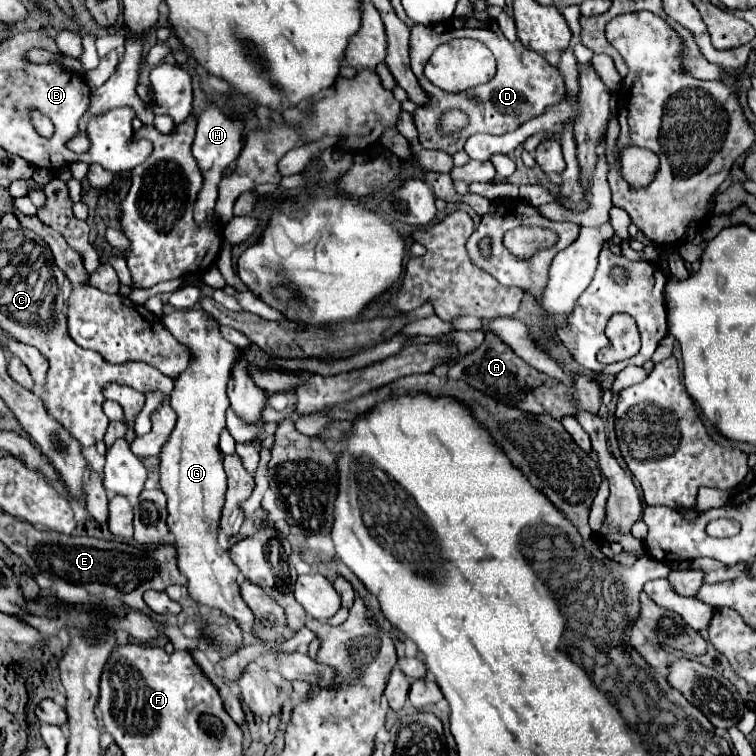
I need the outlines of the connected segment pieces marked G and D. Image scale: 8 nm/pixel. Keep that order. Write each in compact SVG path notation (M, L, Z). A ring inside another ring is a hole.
M199 308L175 310L163 318L163 324L191 352L191 364L177 376L171 392L169 404L177 414L177 426L161 450L159 464L161 490L167 496L167 526L175 536L173 546L177 550L177 566L187 578L191 600L235 618L243 636L255 638L257 618L241 600L237 582L239 572L229 560L229 554L217 544L217 524L227 488L223 456L219 450L219 432L225 426L225 410L229 406L225 392L229 372L243 350L227 342L219 332L219 324Z
M451 18L433 26L423 26L423 24L415 24L411 28L411 40L409 40L409 56L411 56L411 70L417 76L421 88L427 94L427 102L417 106L417 110L413 112L413 122L415 128L419 132L419 142L423 148L435 148L435 150L443 150L447 154L455 154L459 150L463 150L467 138L471 134L477 132L487 132L487 134L505 134L505 132L513 132L517 130L523 122L541 116L543 110L549 104L555 104L557 100L561 100L561 96L565 94L565 82L559 74L559 70L555 66L551 66L541 54L525 48L519 40L517 42L509 42L497 20L487 18L487 20L477 20L477 18ZM453 38L475 38L475 40L483 40L487 44L487 48L493 52L495 60L497 60L497 74L481 86L469 88L461 94L447 94L441 92L437 86L429 84L429 80L425 80L423 76L423 66L427 62L427 58L431 56L431 52ZM447 108L459 108L463 112L467 112L469 116L469 126L465 128L465 132L461 132L459 136L441 136L437 132L437 118L441 116L441 112L445 112Z

